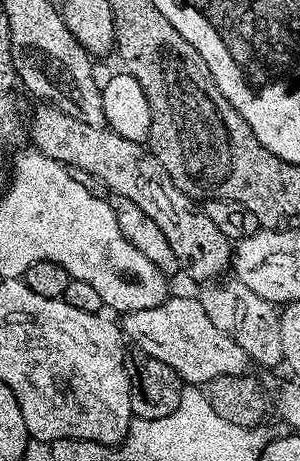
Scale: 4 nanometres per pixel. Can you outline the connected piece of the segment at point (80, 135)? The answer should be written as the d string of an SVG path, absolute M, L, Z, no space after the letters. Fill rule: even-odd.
M40 105L30 115L30 143L35 150L56 159L67 168L86 169L86 173L98 177L98 181L102 181L111 194L134 201L134 205L138 205L138 209L142 209L142 213L146 213L158 229L172 227L172 231L180 231L180 227L176 227L176 223L180 223L180 211L196 219L201 210L191 197L174 185L166 169L162 169L145 144L126 141L126 137L118 137L118 133L108 130L107 126L86 125L86 121L78 121L56 107ZM160 199L172 199L172 211L164 211L164 207L160 207Z

